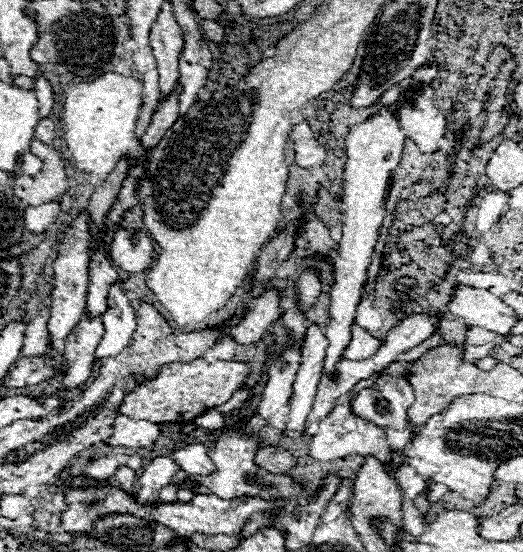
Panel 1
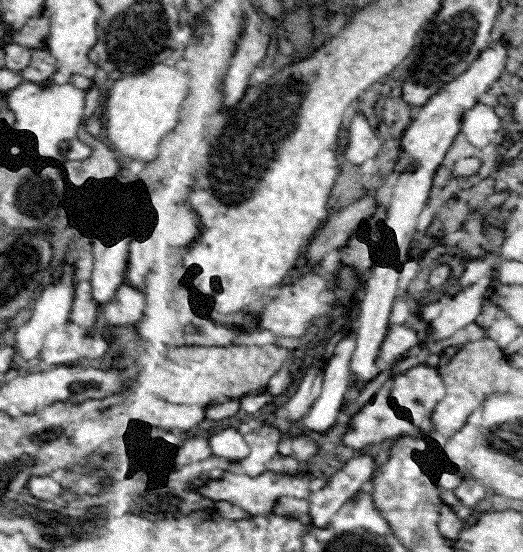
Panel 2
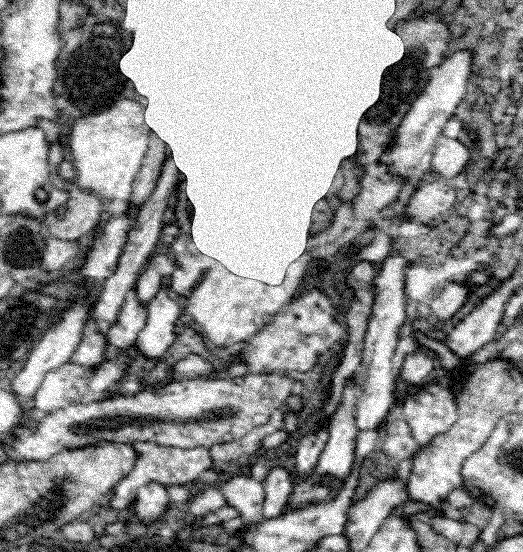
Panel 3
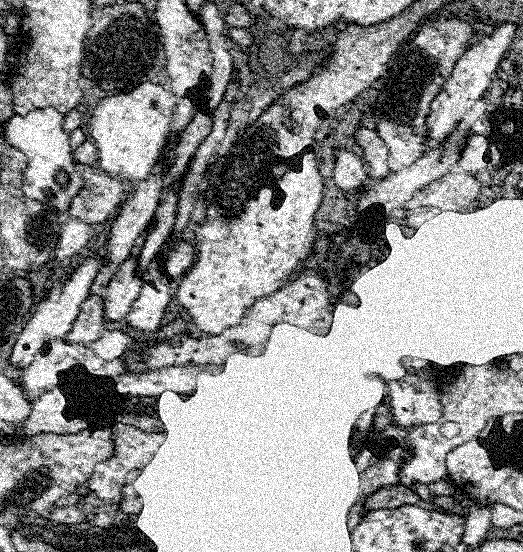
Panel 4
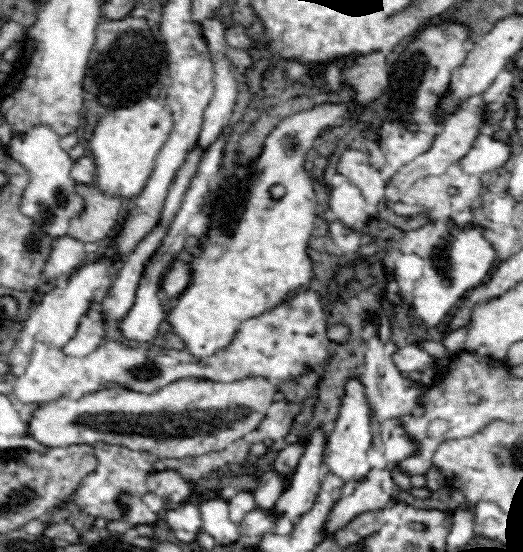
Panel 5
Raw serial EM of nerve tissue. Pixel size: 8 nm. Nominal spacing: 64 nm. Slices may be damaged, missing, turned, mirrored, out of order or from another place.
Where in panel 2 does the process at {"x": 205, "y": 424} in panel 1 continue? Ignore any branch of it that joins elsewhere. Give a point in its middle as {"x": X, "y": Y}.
{"x": 249, "y": 404}

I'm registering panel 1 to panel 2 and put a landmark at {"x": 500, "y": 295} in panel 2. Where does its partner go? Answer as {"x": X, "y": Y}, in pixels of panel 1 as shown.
{"x": 469, "y": 303}

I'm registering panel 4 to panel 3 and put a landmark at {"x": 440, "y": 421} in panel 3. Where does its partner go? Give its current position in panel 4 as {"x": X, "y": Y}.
{"x": 426, "y": 413}

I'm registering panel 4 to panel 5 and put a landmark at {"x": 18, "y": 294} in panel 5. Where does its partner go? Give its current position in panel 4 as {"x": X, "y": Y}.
{"x": 25, "y": 281}

